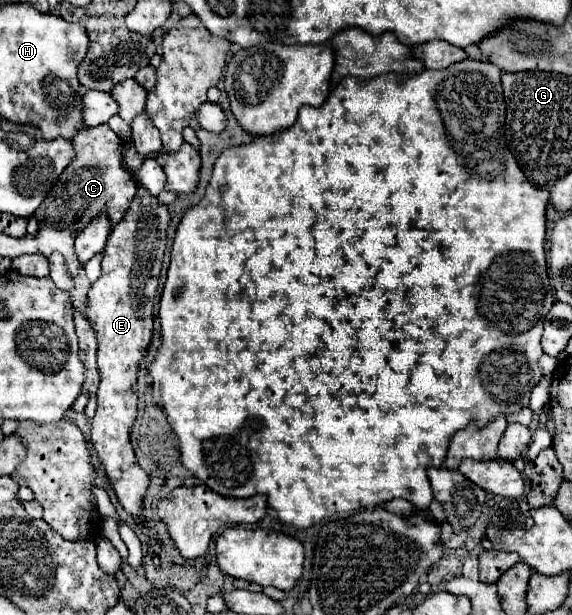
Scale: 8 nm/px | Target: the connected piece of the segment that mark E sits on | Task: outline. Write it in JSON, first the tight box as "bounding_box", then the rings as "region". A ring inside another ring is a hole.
{"bounding_box":[86,186,170,518],"region":[[[144,186],[126,210],[124,218],[112,226],[102,258],[102,276],[88,290],[86,316],[90,316],[98,340],[98,406],[92,420],[92,444],[100,462],[116,490],[118,502],[136,518],[140,518],[142,498],[150,484],[148,474],[138,466],[132,444],[130,426],[136,418],[136,372],[152,340],[152,298],[158,292],[158,278],[166,250],[166,230],[170,224],[170,210],[150,194]]]}

